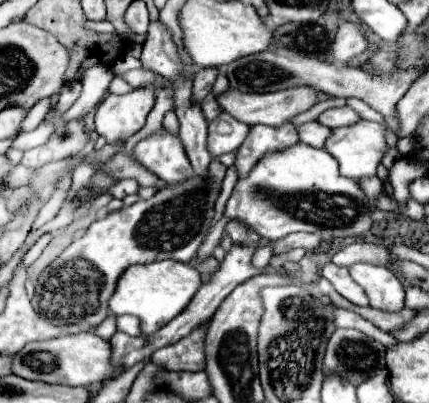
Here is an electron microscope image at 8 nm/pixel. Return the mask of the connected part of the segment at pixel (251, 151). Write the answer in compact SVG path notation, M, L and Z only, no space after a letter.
M285 123L281 127L253 125L249 131L249 139L245 139L237 151L235 167L239 171L239 177L245 177L265 153L285 149L293 143L297 143L297 131L291 123Z

